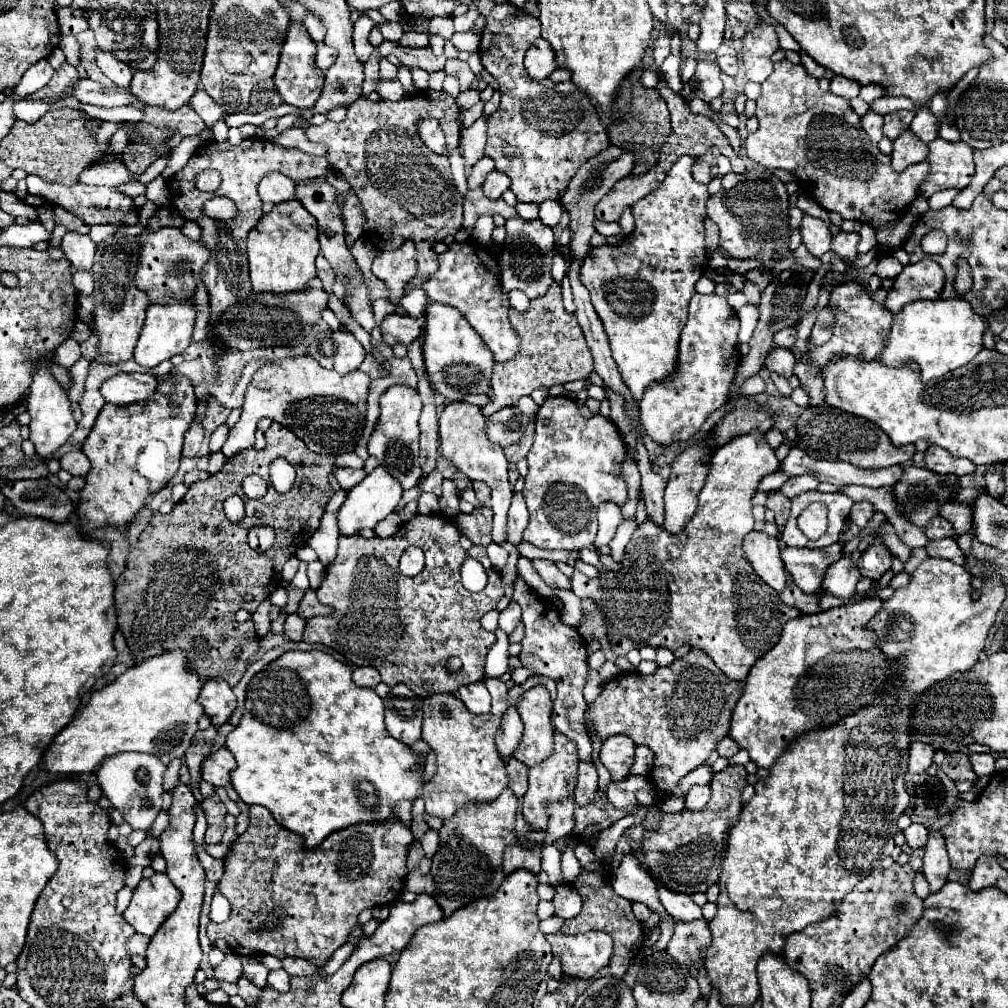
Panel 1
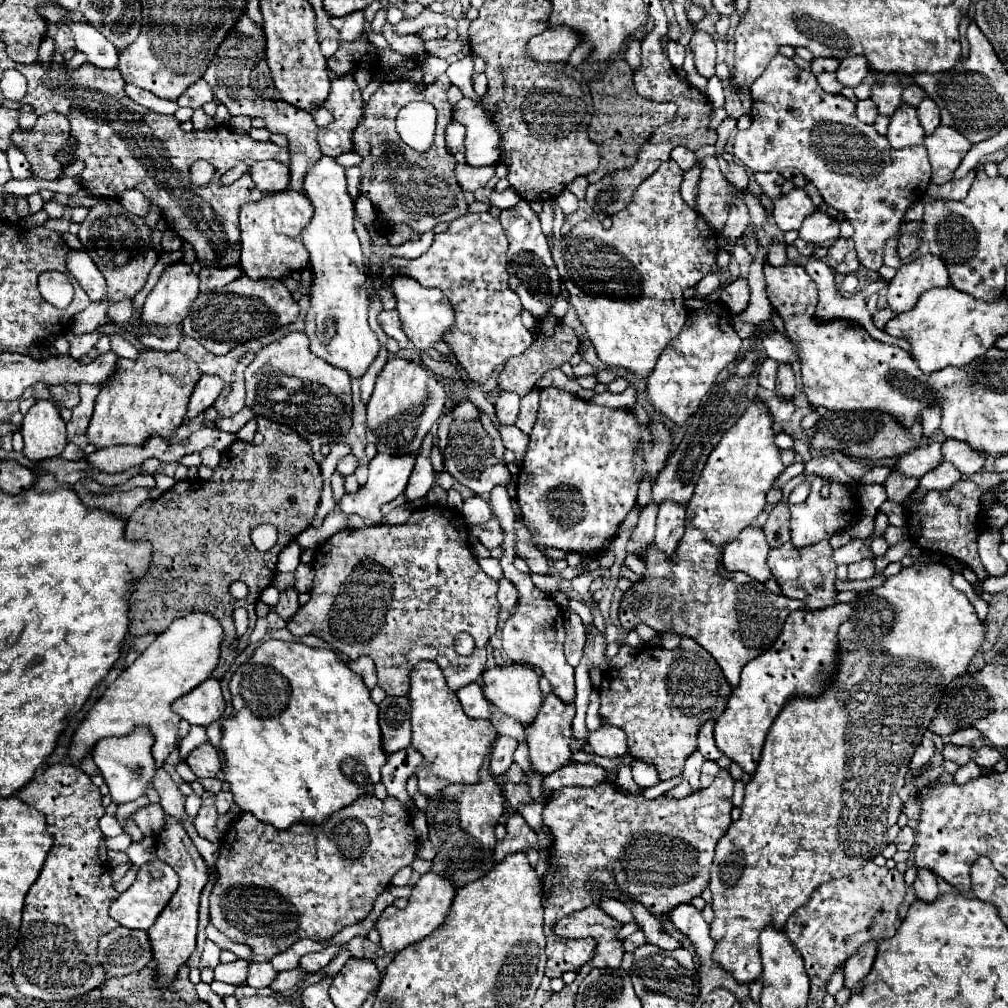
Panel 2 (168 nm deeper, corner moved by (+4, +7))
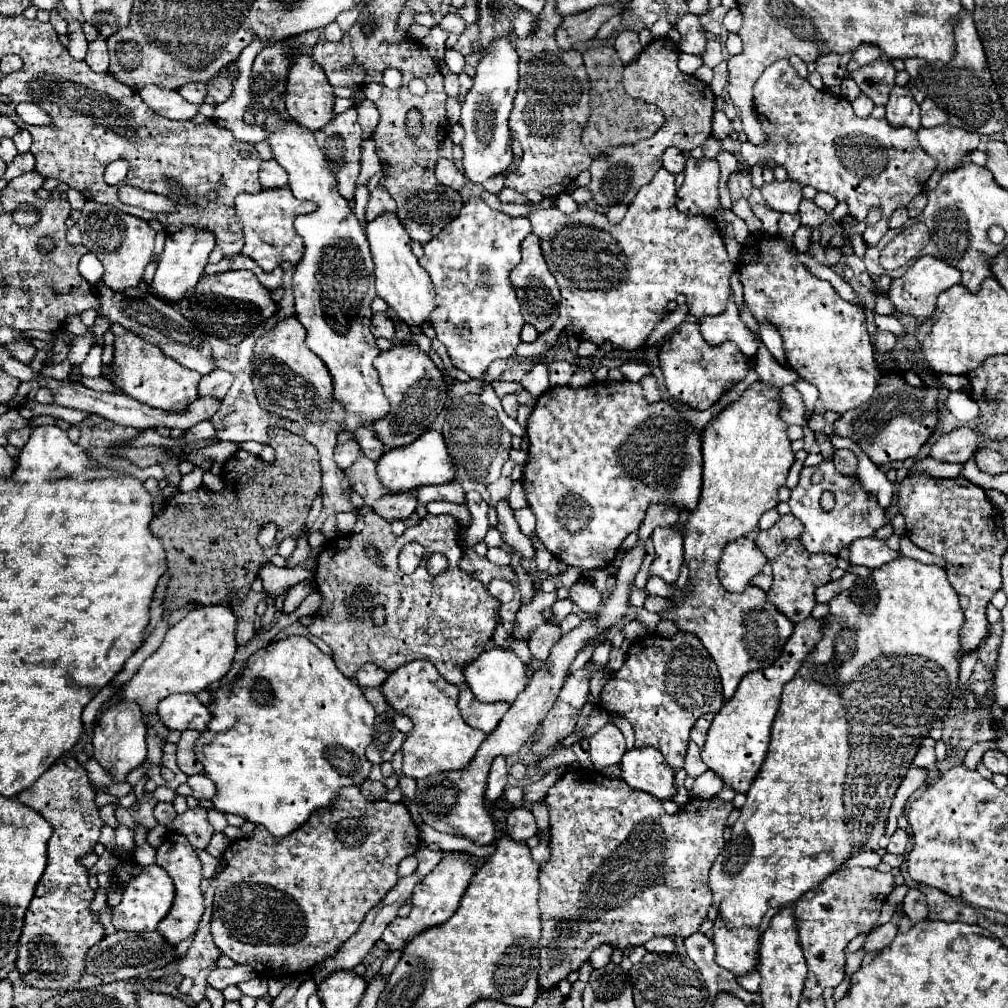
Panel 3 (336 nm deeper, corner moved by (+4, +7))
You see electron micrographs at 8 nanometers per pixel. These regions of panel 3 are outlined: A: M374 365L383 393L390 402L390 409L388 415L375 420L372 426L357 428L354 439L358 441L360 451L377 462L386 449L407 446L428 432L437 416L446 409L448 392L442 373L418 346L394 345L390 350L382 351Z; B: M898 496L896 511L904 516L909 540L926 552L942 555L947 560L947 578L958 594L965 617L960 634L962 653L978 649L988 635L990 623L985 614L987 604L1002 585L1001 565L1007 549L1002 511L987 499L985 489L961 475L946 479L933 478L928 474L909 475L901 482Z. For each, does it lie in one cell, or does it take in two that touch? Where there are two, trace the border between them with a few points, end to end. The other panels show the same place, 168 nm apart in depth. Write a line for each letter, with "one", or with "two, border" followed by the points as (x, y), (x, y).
A: two, border (371, 426), (370, 428), (375, 434), (376, 439), (385, 449)
B: one

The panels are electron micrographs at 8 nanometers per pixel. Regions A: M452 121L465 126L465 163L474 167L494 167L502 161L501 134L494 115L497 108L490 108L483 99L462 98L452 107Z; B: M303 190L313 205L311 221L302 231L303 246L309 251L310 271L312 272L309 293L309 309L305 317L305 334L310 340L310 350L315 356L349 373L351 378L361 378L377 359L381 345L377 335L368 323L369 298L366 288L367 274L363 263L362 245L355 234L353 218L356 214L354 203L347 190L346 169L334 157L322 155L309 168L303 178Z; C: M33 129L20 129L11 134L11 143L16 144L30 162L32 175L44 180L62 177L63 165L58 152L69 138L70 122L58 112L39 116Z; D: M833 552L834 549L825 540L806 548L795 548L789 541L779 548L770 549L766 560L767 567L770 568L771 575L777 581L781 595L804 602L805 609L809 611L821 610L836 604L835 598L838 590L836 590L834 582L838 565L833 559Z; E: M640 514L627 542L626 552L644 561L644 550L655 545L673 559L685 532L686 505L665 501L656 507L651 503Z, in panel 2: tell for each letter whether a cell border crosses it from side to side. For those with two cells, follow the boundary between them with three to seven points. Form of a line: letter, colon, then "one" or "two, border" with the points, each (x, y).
A: one
B: one
C: one
D: one
E: two, border (658, 507), (655, 519), (654, 544)

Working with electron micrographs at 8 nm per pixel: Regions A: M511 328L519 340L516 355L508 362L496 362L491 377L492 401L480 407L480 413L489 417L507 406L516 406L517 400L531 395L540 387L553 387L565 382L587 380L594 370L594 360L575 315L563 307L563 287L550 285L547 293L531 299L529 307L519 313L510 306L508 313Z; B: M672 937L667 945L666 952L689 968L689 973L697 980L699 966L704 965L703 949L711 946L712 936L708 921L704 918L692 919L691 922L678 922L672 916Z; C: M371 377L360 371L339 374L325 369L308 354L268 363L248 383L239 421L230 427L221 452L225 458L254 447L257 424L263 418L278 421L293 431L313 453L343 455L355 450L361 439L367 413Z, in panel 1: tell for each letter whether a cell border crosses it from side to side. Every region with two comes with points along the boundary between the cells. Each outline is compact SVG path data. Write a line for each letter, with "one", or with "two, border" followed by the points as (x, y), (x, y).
A: one
B: one
C: one

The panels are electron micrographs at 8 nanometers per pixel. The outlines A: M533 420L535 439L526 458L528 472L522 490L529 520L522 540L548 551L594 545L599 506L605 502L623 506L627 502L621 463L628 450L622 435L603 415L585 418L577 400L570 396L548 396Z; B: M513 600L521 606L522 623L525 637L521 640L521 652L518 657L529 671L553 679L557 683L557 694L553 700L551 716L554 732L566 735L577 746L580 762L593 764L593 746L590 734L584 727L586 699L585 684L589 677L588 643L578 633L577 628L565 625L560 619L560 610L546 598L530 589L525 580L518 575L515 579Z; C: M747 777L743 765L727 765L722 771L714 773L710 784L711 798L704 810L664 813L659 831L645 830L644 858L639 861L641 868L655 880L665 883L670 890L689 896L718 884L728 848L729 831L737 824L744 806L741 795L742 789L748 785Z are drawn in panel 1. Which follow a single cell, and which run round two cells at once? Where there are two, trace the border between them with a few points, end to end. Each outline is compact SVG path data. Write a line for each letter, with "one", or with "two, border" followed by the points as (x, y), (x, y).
A: one
B: one
C: one

